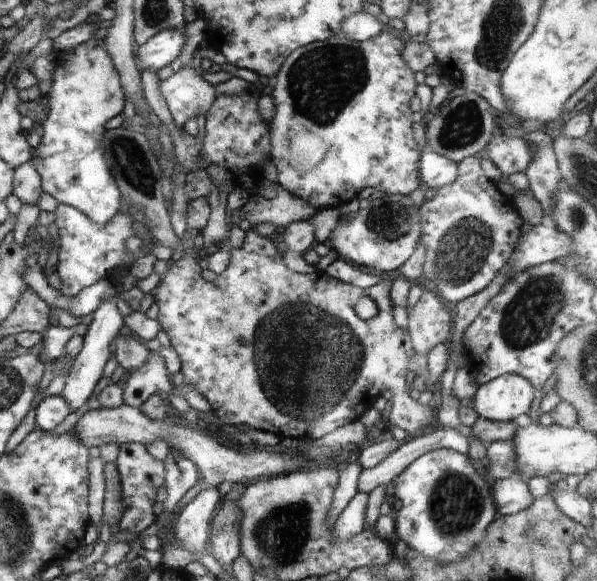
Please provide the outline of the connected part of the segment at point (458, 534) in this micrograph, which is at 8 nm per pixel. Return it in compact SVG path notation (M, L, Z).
M437 449L421 455L394 479L395 497L402 501L402 509L394 511L395 537L403 539L408 548L415 549L439 564L466 559L486 534L487 527L498 517L491 484L479 475L469 455L449 449Z

